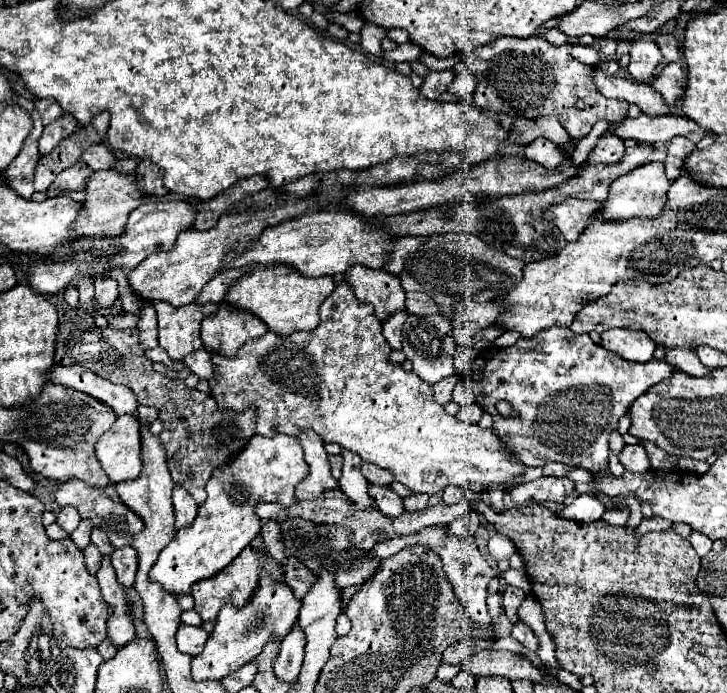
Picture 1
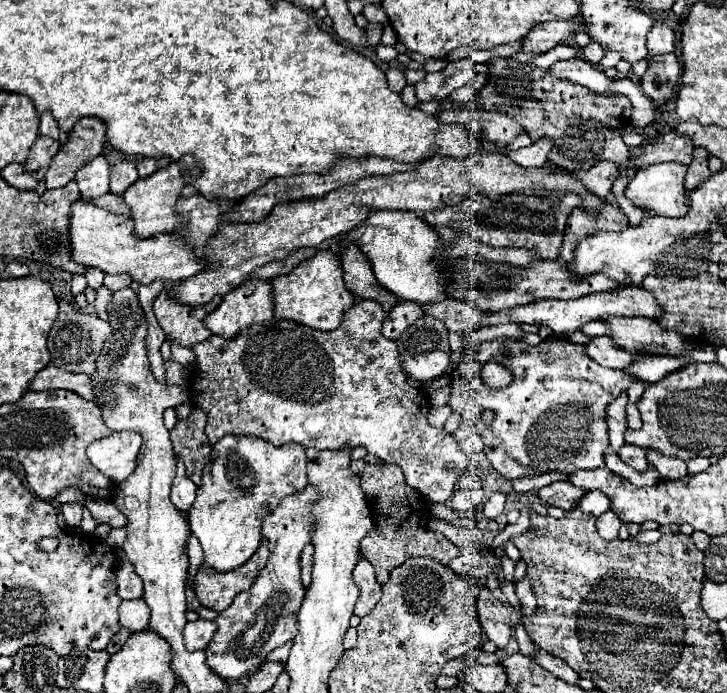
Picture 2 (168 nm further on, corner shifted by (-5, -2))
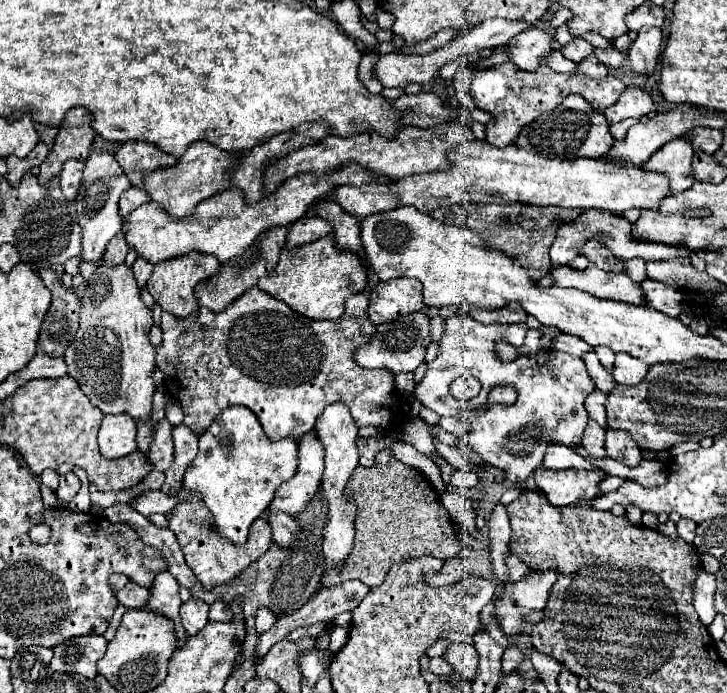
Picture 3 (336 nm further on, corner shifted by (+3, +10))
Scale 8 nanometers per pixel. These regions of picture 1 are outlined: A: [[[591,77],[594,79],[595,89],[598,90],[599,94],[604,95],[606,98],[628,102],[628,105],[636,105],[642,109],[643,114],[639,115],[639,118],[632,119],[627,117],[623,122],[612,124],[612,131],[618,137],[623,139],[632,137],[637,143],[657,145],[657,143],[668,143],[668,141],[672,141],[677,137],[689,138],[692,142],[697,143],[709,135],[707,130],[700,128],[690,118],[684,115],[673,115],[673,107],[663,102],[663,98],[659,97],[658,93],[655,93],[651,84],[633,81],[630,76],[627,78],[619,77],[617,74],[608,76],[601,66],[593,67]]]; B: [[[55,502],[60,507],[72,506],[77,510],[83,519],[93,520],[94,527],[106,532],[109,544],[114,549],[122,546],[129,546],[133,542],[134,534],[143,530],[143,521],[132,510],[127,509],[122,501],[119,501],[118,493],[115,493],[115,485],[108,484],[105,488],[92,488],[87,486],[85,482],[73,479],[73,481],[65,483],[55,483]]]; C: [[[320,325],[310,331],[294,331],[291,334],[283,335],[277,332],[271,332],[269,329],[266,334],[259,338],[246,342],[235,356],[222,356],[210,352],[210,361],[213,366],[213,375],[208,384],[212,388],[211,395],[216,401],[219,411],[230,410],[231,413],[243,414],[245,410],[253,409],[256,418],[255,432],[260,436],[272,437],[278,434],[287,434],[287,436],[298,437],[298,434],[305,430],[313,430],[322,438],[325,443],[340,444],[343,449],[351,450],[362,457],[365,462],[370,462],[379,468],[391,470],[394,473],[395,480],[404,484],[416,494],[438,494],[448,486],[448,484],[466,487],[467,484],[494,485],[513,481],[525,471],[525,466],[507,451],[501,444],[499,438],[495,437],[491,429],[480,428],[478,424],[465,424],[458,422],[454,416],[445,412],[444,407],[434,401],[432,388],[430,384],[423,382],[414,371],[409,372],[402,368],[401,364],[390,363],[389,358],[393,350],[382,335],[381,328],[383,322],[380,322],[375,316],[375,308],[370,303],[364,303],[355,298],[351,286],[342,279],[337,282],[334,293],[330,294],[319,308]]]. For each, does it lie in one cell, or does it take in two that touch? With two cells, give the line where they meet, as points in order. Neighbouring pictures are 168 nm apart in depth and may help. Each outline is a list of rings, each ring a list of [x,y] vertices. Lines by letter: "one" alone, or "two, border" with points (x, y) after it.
A: two, border (643, 113), (652, 117), (665, 114), (672, 115)
B: one
C: one

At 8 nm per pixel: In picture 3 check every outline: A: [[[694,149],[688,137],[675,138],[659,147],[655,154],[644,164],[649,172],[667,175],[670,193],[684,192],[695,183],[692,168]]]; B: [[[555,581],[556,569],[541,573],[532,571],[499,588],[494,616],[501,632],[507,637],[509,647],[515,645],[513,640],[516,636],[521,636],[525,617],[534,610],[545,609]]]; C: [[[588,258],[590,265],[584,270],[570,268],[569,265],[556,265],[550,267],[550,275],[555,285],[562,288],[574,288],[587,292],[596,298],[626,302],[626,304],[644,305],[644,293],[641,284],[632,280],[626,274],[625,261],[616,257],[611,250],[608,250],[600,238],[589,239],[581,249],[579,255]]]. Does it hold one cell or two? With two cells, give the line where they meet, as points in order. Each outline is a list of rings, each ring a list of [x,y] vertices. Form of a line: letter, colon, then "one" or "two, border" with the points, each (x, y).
A: one
B: one
C: two, border (590, 265), (596, 265), (607, 271), (625, 273)

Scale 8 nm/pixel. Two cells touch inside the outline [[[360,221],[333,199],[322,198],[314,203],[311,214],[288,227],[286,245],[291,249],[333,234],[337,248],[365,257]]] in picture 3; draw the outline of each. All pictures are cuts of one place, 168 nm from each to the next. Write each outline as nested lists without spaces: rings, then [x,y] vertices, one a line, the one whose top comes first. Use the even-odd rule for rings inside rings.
[[[326,198],[314,203],[312,213],[332,225],[337,248],[365,257],[360,235],[360,218],[349,214],[333,199]]]
[[[311,213],[288,227],[286,245],[291,249],[294,246],[308,244],[308,242],[333,234],[333,231],[332,225]]]

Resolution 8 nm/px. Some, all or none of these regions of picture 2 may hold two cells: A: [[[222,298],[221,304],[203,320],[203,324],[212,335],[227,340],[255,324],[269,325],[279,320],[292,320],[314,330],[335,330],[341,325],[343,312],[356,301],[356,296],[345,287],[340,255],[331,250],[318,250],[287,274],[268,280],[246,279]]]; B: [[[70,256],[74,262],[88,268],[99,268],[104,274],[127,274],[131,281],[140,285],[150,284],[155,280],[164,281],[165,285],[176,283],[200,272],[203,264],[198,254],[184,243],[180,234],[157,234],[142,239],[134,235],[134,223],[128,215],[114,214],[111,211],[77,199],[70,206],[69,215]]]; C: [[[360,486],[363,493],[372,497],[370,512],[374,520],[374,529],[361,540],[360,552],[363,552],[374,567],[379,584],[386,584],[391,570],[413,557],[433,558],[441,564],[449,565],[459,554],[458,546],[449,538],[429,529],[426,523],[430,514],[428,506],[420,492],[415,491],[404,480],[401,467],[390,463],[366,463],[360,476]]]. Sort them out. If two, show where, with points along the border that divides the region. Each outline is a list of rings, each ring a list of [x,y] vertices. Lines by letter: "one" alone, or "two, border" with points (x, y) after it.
A: two, border (268, 280), (271, 300), (274, 320)
B: one
C: one

